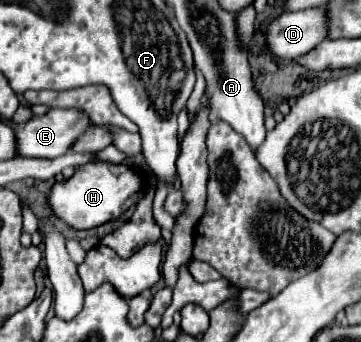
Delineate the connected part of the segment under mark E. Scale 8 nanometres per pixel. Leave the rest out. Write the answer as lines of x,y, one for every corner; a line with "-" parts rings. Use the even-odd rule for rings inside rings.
50,108
44,116
34,116
24,126
16,128
18,138
18,154
32,158
56,158
66,154
76,140
92,126
90,118
82,114
82,110
66,110
66,108

